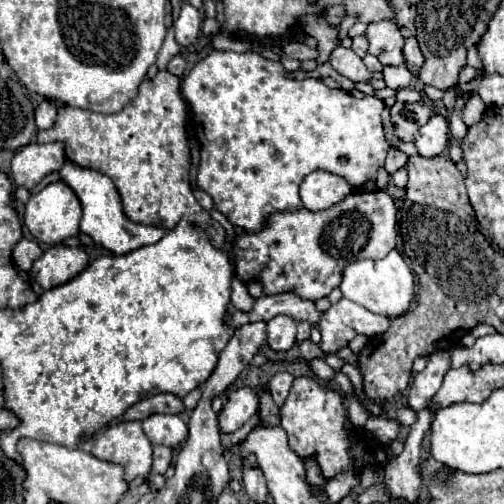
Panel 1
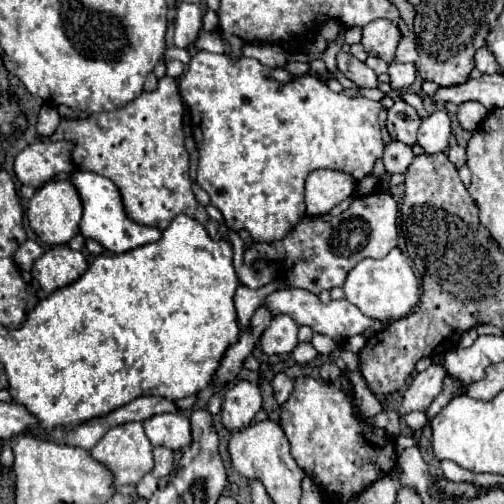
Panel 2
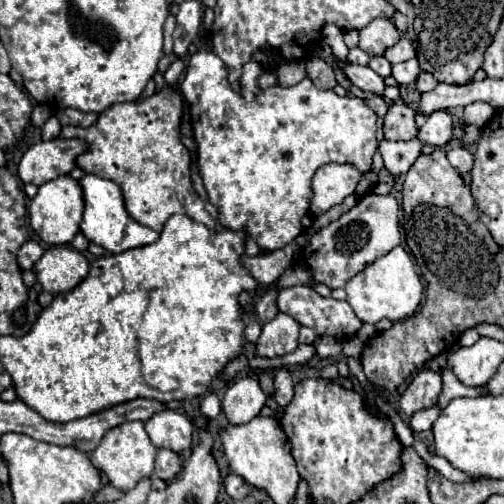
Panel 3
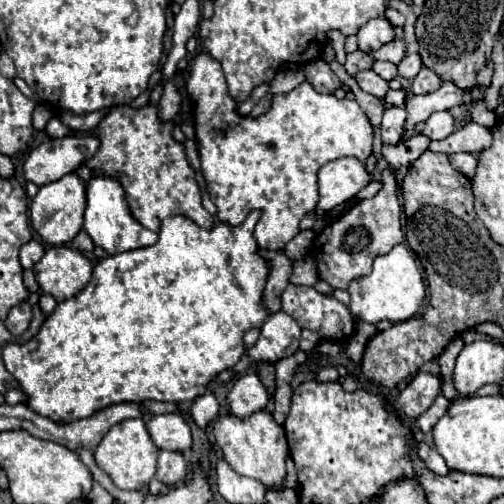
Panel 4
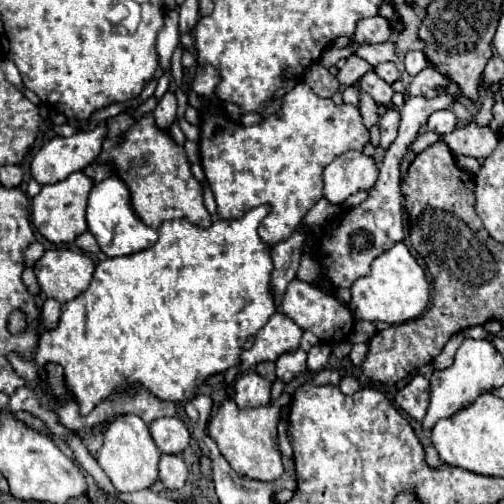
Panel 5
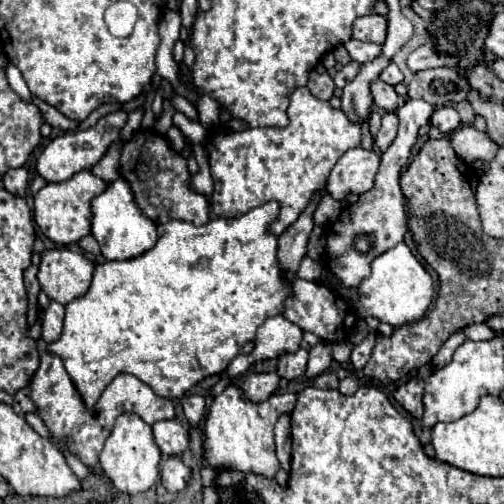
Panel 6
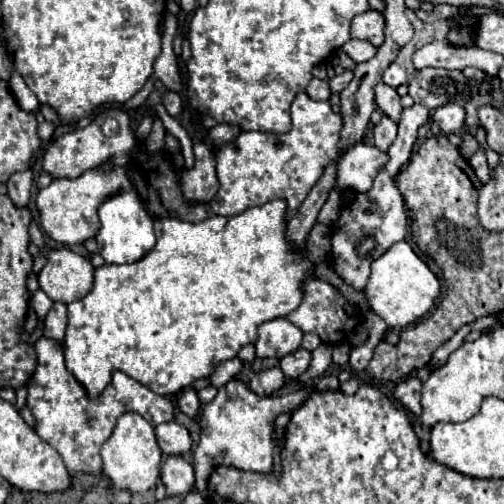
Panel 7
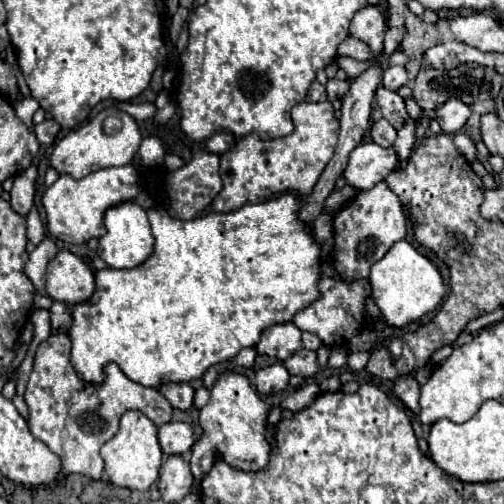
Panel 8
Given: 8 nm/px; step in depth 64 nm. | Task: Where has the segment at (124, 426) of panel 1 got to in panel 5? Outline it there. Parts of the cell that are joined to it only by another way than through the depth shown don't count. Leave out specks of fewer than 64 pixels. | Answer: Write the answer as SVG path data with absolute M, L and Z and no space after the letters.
M124 414L118 416L106 430L104 434L104 446L98 454L98 464L102 470L108 474L112 484L116 486L118 492L136 492L150 488L158 480L158 460L160 460L160 450L156 448L150 428L140 416L134 414Z

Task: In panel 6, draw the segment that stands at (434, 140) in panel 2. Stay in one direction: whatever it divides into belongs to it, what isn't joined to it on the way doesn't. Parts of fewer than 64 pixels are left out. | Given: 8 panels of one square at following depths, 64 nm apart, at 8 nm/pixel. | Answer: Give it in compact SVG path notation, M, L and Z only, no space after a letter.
M442 106L442 108L434 110L430 124L436 126L442 134L452 134L460 126L460 114L452 106Z

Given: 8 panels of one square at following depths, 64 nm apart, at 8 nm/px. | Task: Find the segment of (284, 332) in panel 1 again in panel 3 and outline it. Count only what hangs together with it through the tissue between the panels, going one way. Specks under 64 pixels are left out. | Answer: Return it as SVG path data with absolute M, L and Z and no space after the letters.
M280 312L274 320L262 326L262 334L256 342L256 354L274 358L294 352L298 348L298 330L300 324L292 316Z

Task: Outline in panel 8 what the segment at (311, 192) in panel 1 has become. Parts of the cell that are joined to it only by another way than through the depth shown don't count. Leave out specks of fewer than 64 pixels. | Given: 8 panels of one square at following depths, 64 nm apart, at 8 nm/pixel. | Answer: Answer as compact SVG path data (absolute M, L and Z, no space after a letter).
M362 142L352 150L344 176L346 182L356 190L370 190L398 166L400 158L396 156L394 148L382 148L374 142Z

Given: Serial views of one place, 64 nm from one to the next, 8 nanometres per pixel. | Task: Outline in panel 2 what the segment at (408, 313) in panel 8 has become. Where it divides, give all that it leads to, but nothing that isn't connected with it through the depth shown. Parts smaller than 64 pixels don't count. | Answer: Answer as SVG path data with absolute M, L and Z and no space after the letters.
M394 248L382 260L362 260L344 282L346 300L372 320L398 320L412 312L420 300L420 286L414 270L408 264L408 256L400 248Z

